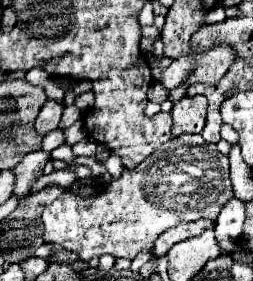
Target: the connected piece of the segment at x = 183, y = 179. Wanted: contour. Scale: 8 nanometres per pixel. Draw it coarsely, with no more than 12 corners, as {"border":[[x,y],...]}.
{"border":[[200,134],[80,200],[44,206],[44,240],[134,258],[216,220],[228,158]]}

